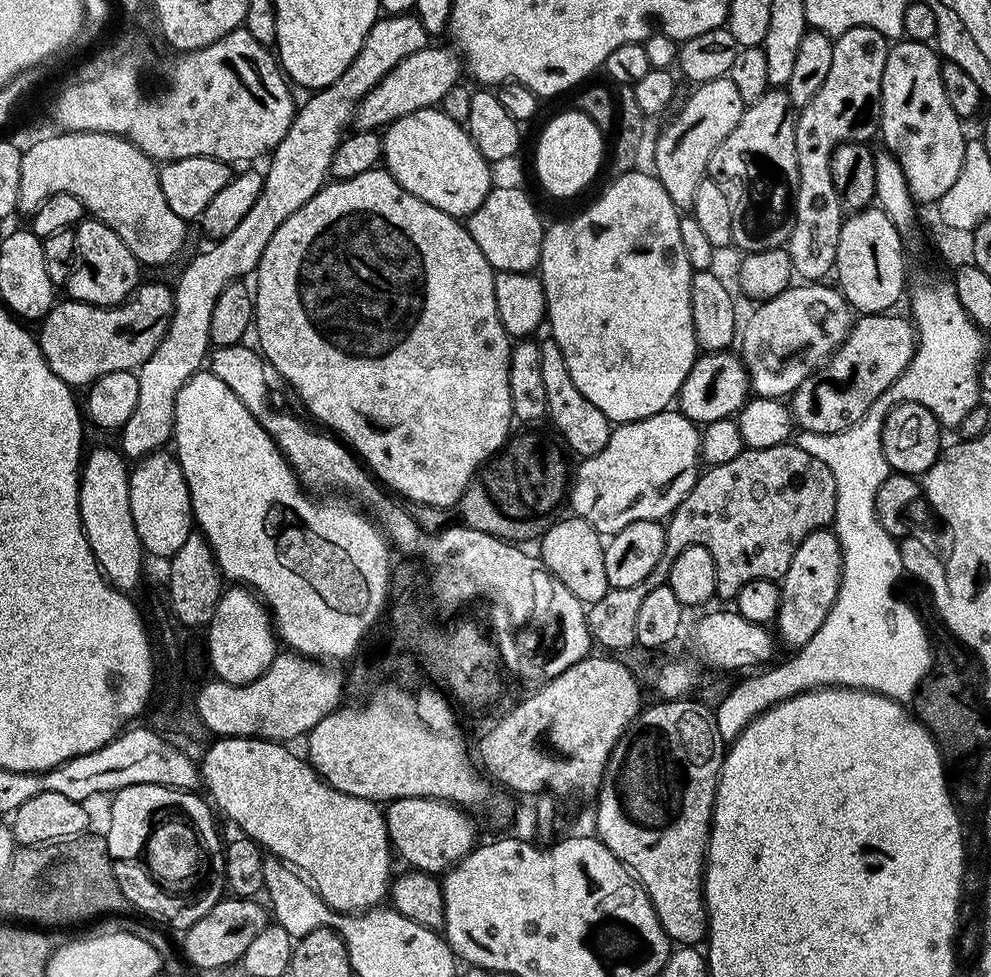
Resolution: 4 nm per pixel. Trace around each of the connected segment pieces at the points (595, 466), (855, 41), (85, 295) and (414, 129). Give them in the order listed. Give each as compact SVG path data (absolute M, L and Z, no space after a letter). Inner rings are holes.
M679 410L613 427L602 451L579 461L576 481L570 484L573 513L604 538L611 538L630 522L663 521L694 486L702 464L700 442L701 429Z
M858 26L846 30L841 36L835 37L833 43L833 62L830 72L807 105L799 109L796 121L796 169L800 180L794 185L796 192L796 208L794 204L794 219L792 233L788 236L786 245L795 275L804 282L820 282L824 275L831 273L836 266L836 247L838 234L842 223L842 213L839 206L838 192L831 180L831 156L837 144L852 141L868 142L871 136L878 132L878 113L880 110L880 87L882 74L886 66L886 58L890 51L890 41L878 30L870 26Z
M85 218L74 229L73 252L68 272L67 295L83 304L111 306L122 304L138 287L141 265L136 255L101 220Z
M435 107L422 108L404 117L398 117L383 129L382 164L407 192L457 218L467 218L478 210L488 192L494 187L492 172L488 169L491 168L490 162L476 148L467 127L446 118L446 114Z

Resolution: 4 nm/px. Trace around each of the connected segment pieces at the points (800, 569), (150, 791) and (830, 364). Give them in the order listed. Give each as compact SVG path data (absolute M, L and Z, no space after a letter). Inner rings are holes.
M835 531L812 532L804 539L802 546L794 550L794 558L790 558L790 570L786 570L784 579L779 581L780 605L774 621L779 643L781 640L791 650L799 650L806 642L810 642L810 638L814 638L814 634L818 634L822 622L826 622L826 614L830 614L838 598L841 578L842 550Z
M138 783L113 793L111 827L105 836L111 859L114 862L135 861L143 853L145 842L148 841L157 817L172 812L176 808L183 809L187 816L191 817L193 831L204 837L208 847L213 850L220 847L222 839L212 818L213 809L205 797L202 799L198 795L200 794L192 790L158 786L154 783Z
M886 311L857 315L840 347L792 393L792 418L803 431L832 435L854 426L875 400L907 370L916 353L916 325L907 315L892 315L896 314Z

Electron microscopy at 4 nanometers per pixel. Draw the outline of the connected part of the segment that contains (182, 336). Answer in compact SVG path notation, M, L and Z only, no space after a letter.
M381 15L366 34L366 42L362 42L362 50L358 50L354 62L350 62L350 66L346 66L342 78L338 78L330 86L313 91L309 95L312 97L301 108L299 105L295 109L290 130L286 130L286 138L282 138L282 142L278 142L278 146L273 148L270 153L272 161L269 162L268 168L266 167L264 172L264 185L254 202L254 206L250 206L246 218L242 218L242 222L238 222L238 226L234 226L234 230L230 230L230 234L219 237L213 243L216 244L213 248L198 253L181 270L180 277L177 278L176 284L174 283L172 314L168 318L168 329L164 332L164 338L158 342L158 346L150 354L150 358L135 369L138 378L138 406L134 410L134 414L130 414L130 418L118 432L118 436L120 436L118 448L125 457L143 458L149 456L151 452L161 451L167 445L164 443L167 440L169 443L173 439L174 406L178 398L178 390L188 380L191 380L195 372L201 371L209 359L210 345L212 344L212 312L216 309L223 292L229 291L230 285L228 283L231 280L238 279L239 276L251 277L260 264L262 254L266 250L266 242L270 242L274 230L278 230L278 226L282 226L282 222L286 222L286 218L290 218L290 214L294 214L294 210L302 210L302 206L306 206L306 202L310 202L310 198L314 198L314 194L318 194L324 187L327 176L332 169L334 150L340 145L340 141L346 132L344 127L349 127L360 101L369 94L375 93L377 91L375 88L378 87L379 89L385 83L387 76L402 63L407 55L415 54L429 44L430 35L423 28L423 24L417 15Z

